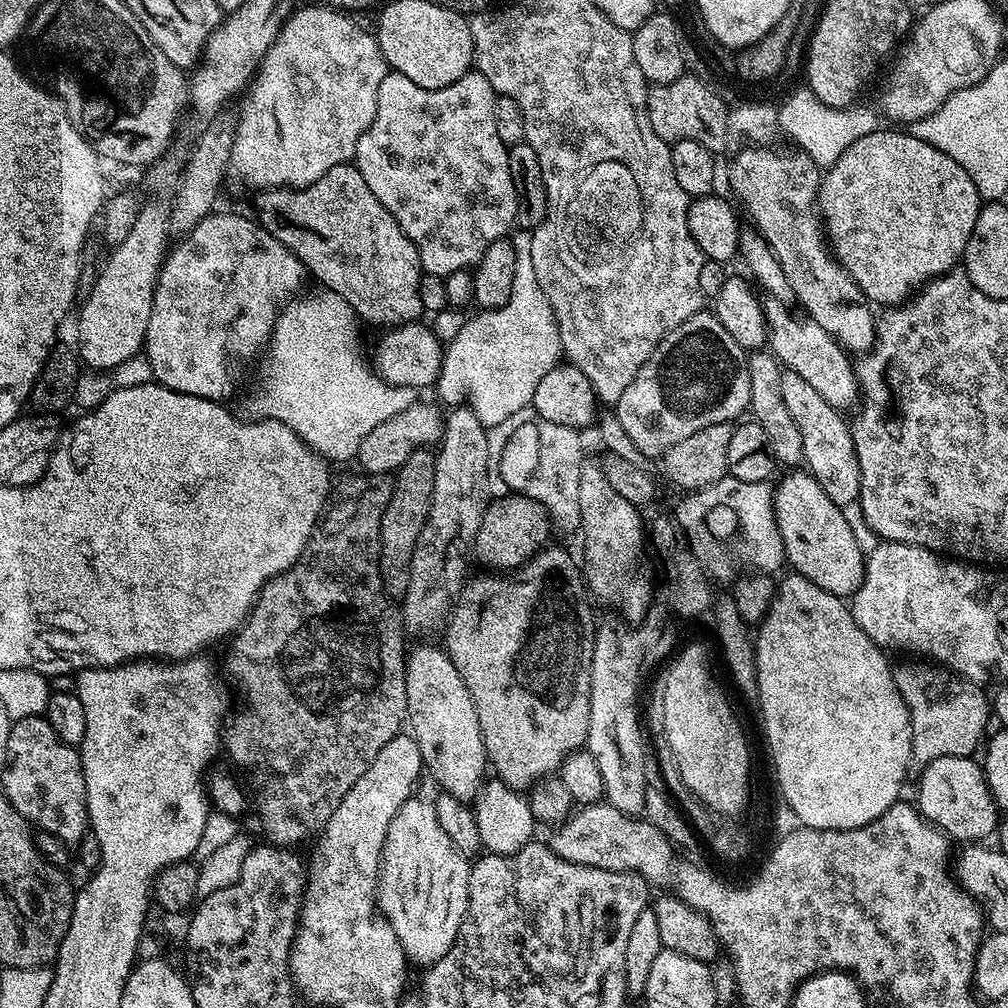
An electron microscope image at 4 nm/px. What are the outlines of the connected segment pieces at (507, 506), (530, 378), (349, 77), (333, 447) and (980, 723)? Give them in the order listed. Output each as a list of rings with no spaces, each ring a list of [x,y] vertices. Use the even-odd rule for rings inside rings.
[[[504,494],[501,500],[493,499],[484,512],[478,526],[474,556],[485,564],[488,570],[515,570],[536,555],[549,543],[550,521],[548,511],[538,502],[525,496]]]
[[[513,231],[510,239],[518,263],[514,266],[514,286],[510,289],[506,306],[477,311],[477,316],[473,315],[466,322],[466,326],[462,326],[458,338],[447,341],[444,361],[434,385],[434,392],[440,395],[441,405],[460,406],[466,401],[467,407],[472,408],[474,414],[478,414],[478,422],[482,422],[489,430],[495,430],[499,424],[506,423],[524,407],[527,409],[534,398],[534,390],[538,390],[538,382],[542,382],[542,378],[546,378],[546,374],[550,374],[550,370],[554,370],[562,360],[554,310],[546,294],[542,294],[542,286],[538,286],[534,262],[530,258],[531,231]]]
[[[331,6],[325,8],[300,8],[297,7],[287,22],[282,26],[278,38],[270,46],[270,50],[260,61],[258,71],[254,76],[256,89],[248,96],[244,104],[244,113],[239,113],[236,122],[236,141],[232,144],[232,153],[228,159],[227,175],[236,180],[244,180],[244,184],[251,190],[265,188],[309,188],[326,170],[334,170],[334,166],[347,164],[355,157],[358,138],[368,129],[370,122],[374,122],[374,114],[378,110],[378,86],[382,86],[382,78],[390,71],[384,60],[382,50],[378,46],[375,35],[368,32],[356,20],[351,20],[349,13],[337,10]]]
[[[320,290],[309,300],[300,299],[289,300],[276,317],[276,326],[272,329],[270,347],[266,352],[272,361],[264,368],[264,388],[258,389],[249,398],[248,408],[253,417],[277,420],[290,426],[290,430],[294,430],[306,446],[330,462],[348,460],[351,456],[353,459],[359,453],[360,443],[366,434],[370,434],[378,422],[386,422],[386,418],[394,418],[394,414],[417,403],[418,392],[415,388],[395,388],[381,376],[370,374],[369,361],[365,353],[364,356],[360,353],[360,332],[356,329],[358,317],[342,297]]]
[[[935,662],[896,664],[892,677],[912,716],[912,764],[923,766],[934,758],[972,756],[981,747],[990,720],[990,696],[974,680],[967,680]]]

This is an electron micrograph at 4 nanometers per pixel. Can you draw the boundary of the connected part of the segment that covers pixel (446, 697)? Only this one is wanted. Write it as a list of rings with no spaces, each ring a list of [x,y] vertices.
[[[420,642],[416,649],[409,651],[406,656],[406,663],[404,665],[404,681],[406,682],[406,698],[408,699],[408,718],[407,723],[410,725],[410,734],[413,738],[418,742],[418,750],[422,754],[422,758],[424,759],[424,767],[426,769],[427,775],[432,775],[434,779],[437,780],[441,785],[439,786],[443,791],[449,792],[451,796],[454,798],[458,798],[459,800],[463,800],[465,802],[475,801],[476,797],[480,793],[480,789],[486,780],[486,775],[484,775],[484,768],[486,772],[486,765],[488,764],[488,755],[486,754],[486,750],[484,749],[484,739],[482,738],[482,730],[478,726],[478,710],[474,710],[474,698],[470,698],[470,690],[466,690],[466,682],[462,682],[462,674],[458,674],[458,670],[454,670],[454,662],[449,658],[447,651],[443,647],[435,648],[434,645],[428,644],[432,642]]]

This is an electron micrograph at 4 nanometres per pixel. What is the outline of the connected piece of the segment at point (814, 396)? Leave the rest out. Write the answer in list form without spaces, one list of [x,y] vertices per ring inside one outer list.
[[[787,370],[782,374],[782,399],[786,401],[786,410],[790,410],[790,418],[794,418],[802,434],[803,467],[816,479],[818,486],[826,490],[830,502],[843,509],[847,509],[848,504],[855,505],[860,498],[862,478],[852,429],[849,421],[840,417],[843,416],[841,409],[830,406],[830,402],[826,402],[826,398],[822,398],[822,394],[806,382],[806,378]]]

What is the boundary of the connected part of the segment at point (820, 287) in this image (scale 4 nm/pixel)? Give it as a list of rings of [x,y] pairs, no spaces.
[[[741,147],[735,153],[737,156],[728,164],[731,195],[738,204],[740,199],[739,207],[744,207],[752,219],[751,227],[774,250],[774,258],[778,258],[786,282],[790,282],[795,303],[804,307],[803,315],[818,322],[845,352],[868,352],[876,340],[877,313],[864,291],[832,255],[818,211],[822,170],[814,158],[795,147],[776,147]]]

